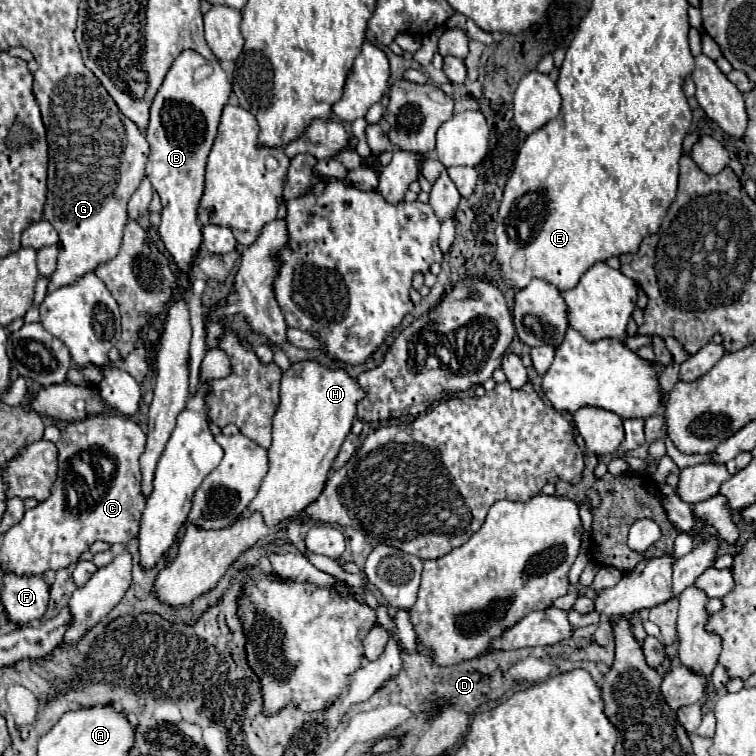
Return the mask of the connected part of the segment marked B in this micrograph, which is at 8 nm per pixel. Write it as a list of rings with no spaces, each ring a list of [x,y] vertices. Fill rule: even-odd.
[[[184,50],[174,60],[172,68],[168,70],[168,74],[152,102],[152,108],[150,108],[150,124],[148,124],[148,132],[146,132],[146,140],[150,144],[150,158],[148,158],[148,166],[146,166],[146,176],[152,182],[152,188],[162,198],[164,208],[162,208],[162,222],[160,222],[158,230],[160,230],[164,246],[168,248],[168,252],[172,254],[172,258],[176,260],[180,270],[188,270],[188,266],[192,264],[194,254],[198,252],[200,242],[202,242],[202,230],[196,220],[196,208],[198,208],[198,202],[204,192],[204,166],[206,166],[206,158],[210,154],[212,142],[216,138],[220,112],[226,106],[231,94],[231,81],[218,61],[210,63],[210,60],[202,58],[198,52]],[[206,64],[212,65],[212,74],[206,78],[198,78],[196,70]]]

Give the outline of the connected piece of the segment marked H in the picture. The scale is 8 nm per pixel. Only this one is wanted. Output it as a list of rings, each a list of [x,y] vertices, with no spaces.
[[[314,360],[296,362],[290,366],[288,372],[282,374],[282,386],[280,386],[280,406],[272,418],[272,446],[268,448],[268,474],[262,480],[262,486],[256,494],[256,498],[246,508],[246,516],[260,512],[264,518],[264,524],[278,526],[284,520],[298,518],[308,504],[316,502],[328,472],[332,468],[334,458],[338,456],[338,450],[344,442],[344,438],[350,434],[352,420],[356,418],[356,402],[364,398],[364,392],[360,390],[358,382],[350,378],[344,370],[330,370],[320,366]]]

